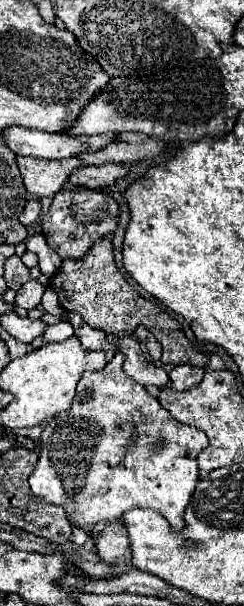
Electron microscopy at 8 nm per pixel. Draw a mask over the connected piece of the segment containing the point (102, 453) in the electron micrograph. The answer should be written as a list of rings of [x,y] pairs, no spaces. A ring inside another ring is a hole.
[[[116,354],[102,372],[86,372],[86,376],[82,376],[70,412],[62,412],[46,422],[44,438],[40,436],[40,460],[28,478],[32,492],[50,504],[62,506],[66,518],[94,538],[100,560],[116,570],[132,568],[128,532],[126,524],[122,524],[126,510],[152,508],[162,514],[176,532],[184,528],[184,508],[200,480],[196,456],[208,446],[208,436],[202,430],[174,420],[144,386],[124,374],[122,362],[124,356]],[[98,522],[104,522],[106,528],[92,534]]]

